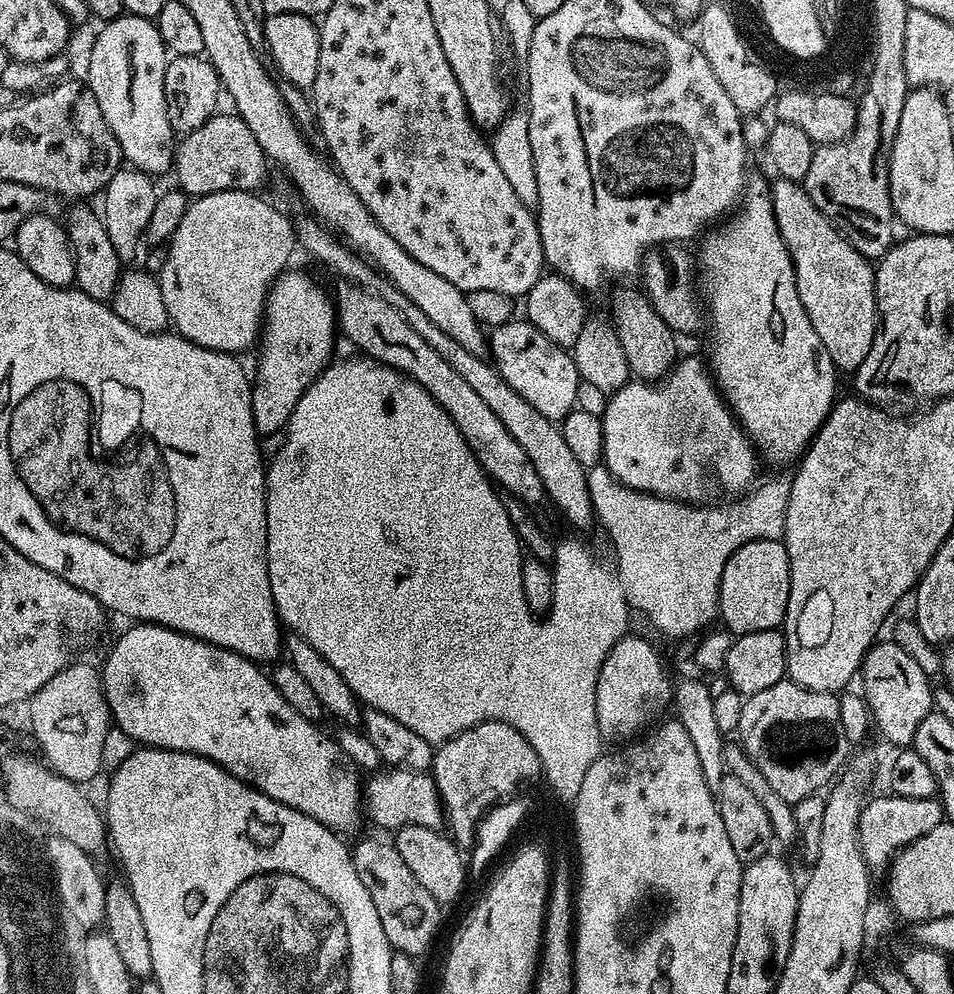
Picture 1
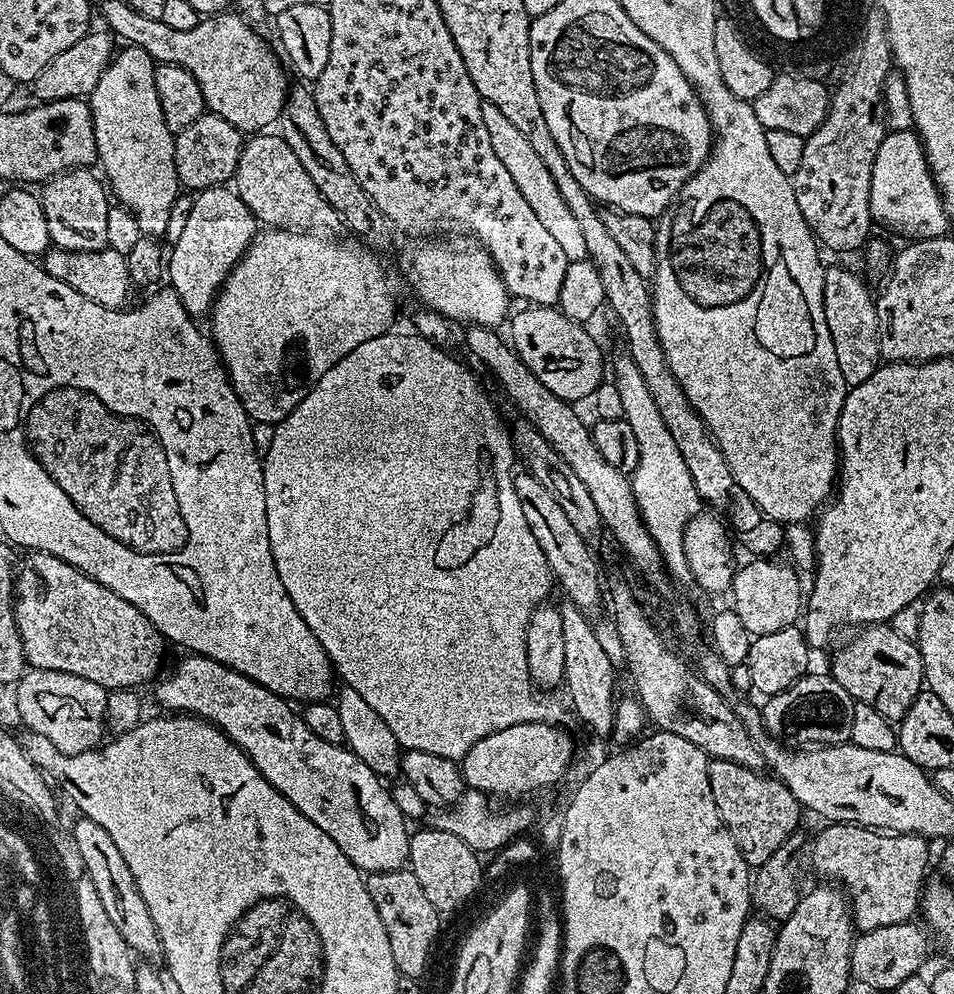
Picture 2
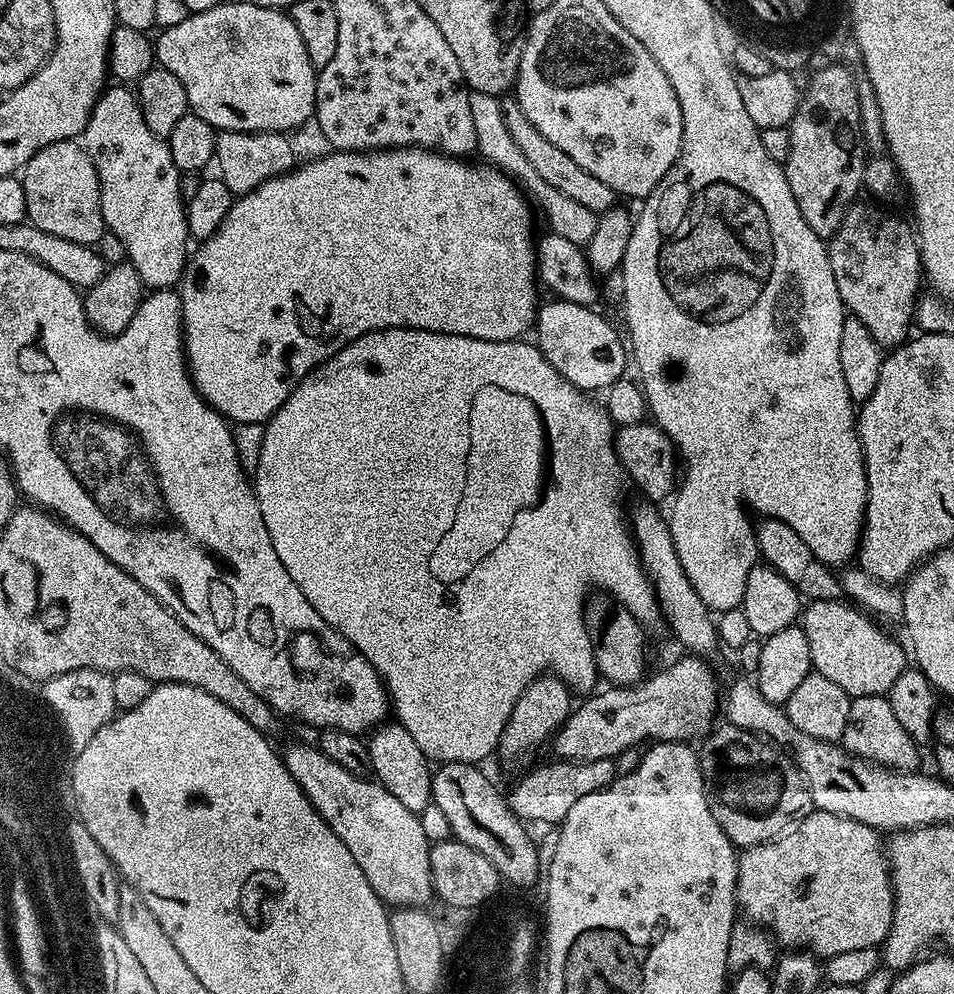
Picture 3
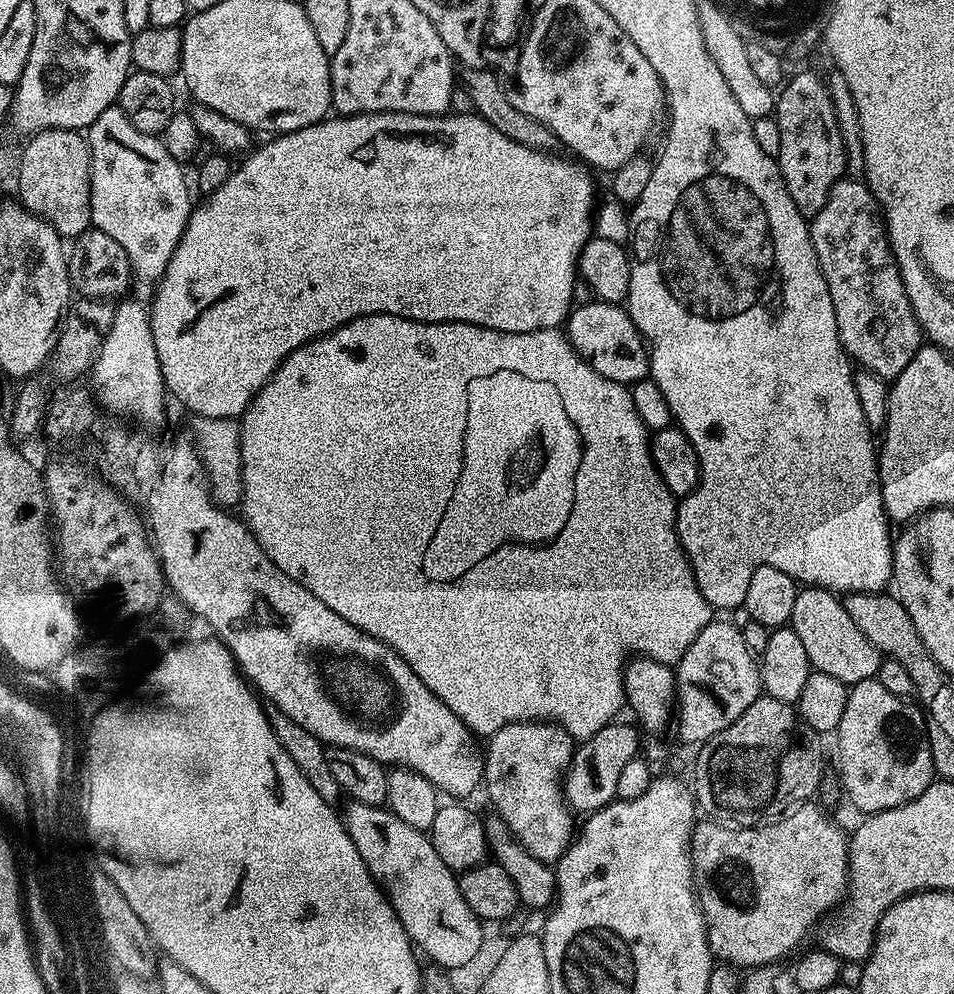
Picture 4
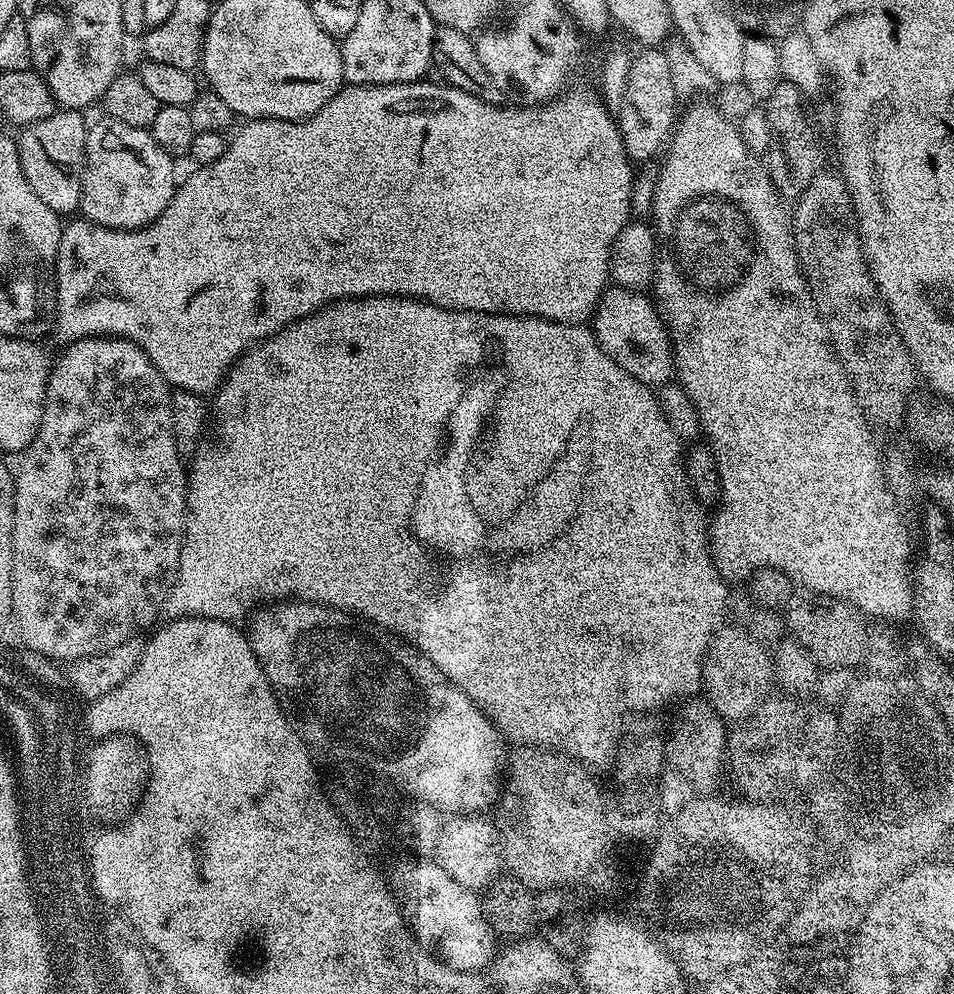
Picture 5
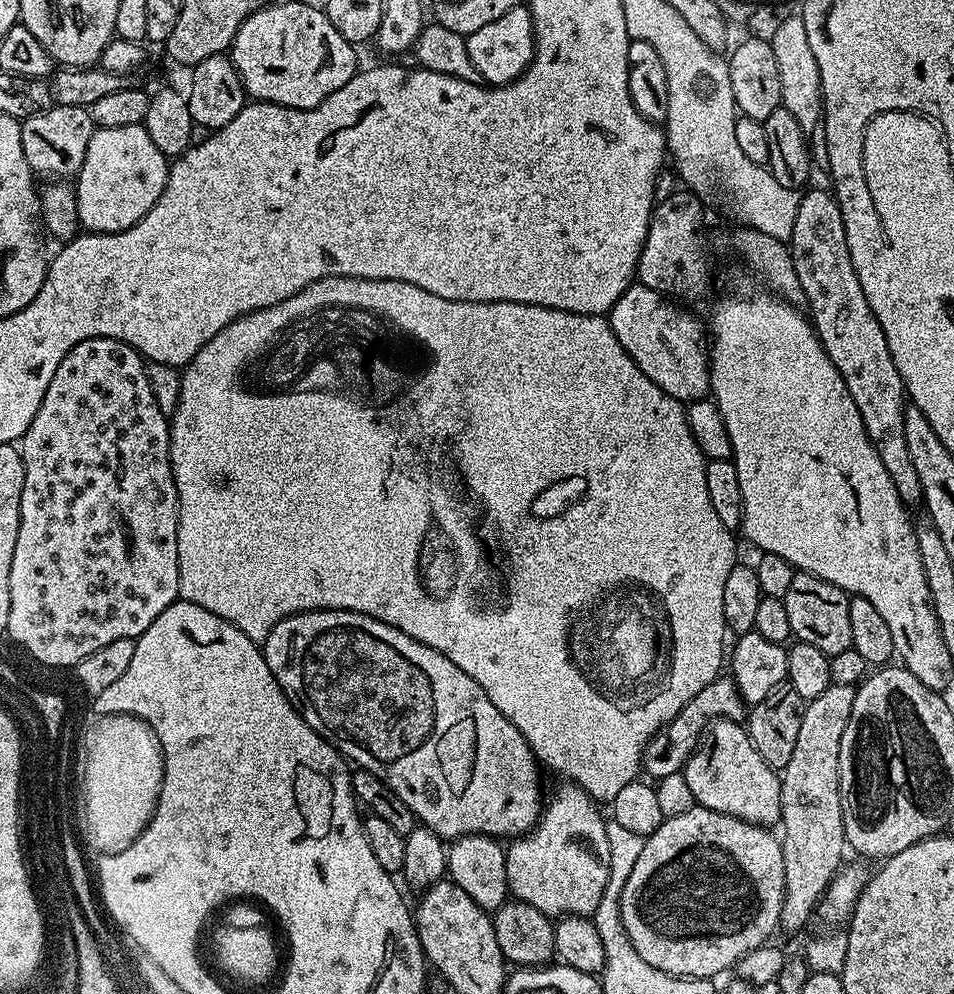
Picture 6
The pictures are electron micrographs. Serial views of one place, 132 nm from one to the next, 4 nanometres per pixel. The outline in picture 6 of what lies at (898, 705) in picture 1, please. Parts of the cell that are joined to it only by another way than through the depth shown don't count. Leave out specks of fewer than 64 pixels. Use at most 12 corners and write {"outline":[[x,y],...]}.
{"outline":[[797,571],[792,636],[829,658],[851,648],[847,592]]}

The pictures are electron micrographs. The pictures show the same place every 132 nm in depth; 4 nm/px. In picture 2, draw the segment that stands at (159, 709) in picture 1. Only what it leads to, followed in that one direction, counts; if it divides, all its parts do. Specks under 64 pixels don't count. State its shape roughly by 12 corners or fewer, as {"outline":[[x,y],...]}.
{"outline":[[205,656],[155,685],[223,730],[361,873],[407,865],[389,785]]}

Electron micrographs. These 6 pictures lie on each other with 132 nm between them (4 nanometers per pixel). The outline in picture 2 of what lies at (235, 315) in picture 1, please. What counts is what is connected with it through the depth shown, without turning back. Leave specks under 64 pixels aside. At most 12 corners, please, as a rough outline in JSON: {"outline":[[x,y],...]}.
{"outline":[[231,187],[202,188],[167,253],[189,314],[216,293],[256,237]]}

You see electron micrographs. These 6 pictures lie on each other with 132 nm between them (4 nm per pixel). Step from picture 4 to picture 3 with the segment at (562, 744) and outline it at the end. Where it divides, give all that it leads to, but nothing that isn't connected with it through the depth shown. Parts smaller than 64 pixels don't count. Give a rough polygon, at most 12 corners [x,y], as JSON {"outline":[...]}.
{"outline":[[541,674],[522,690],[498,756],[524,760],[547,745],[574,707],[563,680]]}

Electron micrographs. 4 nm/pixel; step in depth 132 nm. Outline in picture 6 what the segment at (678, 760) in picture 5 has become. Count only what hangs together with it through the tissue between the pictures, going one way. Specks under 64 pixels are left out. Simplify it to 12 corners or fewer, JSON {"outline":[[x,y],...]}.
{"outline":[[715,720],[682,774],[699,807],[781,823],[780,781],[748,729]]}

